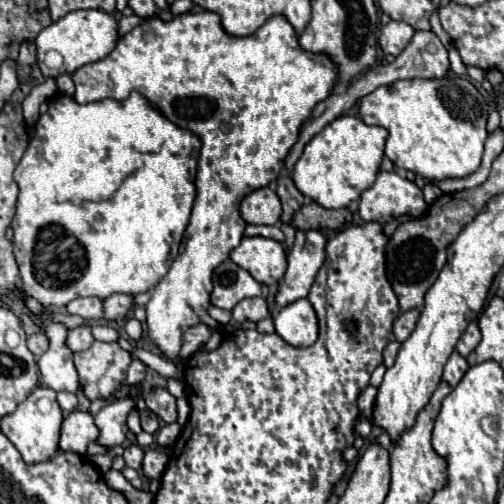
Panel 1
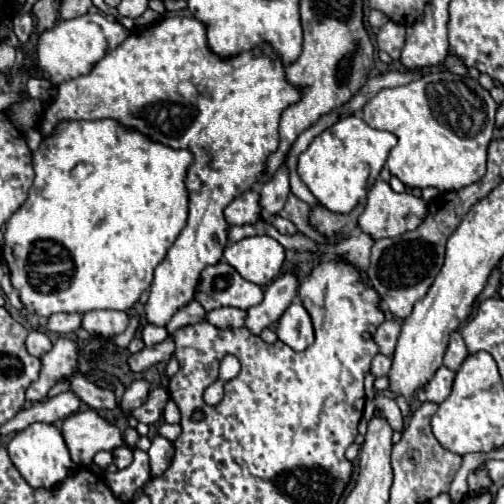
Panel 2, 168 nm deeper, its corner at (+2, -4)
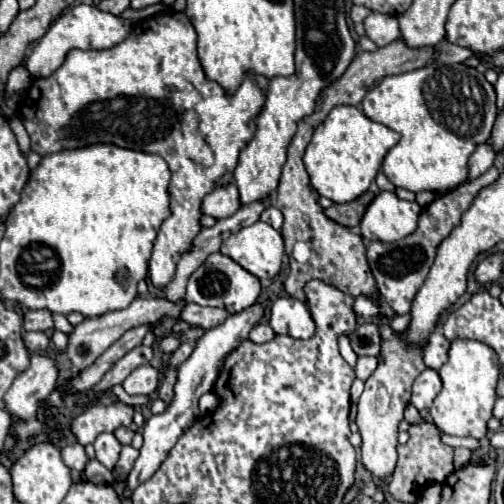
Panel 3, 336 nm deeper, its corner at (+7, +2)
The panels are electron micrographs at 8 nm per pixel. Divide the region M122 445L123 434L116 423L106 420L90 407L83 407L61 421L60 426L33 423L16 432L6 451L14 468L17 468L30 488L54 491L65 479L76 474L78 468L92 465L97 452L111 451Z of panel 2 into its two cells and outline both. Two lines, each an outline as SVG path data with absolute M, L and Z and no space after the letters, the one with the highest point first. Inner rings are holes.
M83 407L61 421L59 426L71 459L79 467L92 465L97 452L111 451L124 445L119 426L103 418L90 407Z
M33 423L16 432L6 448L14 468L23 476L30 488L54 491L65 479L77 473L79 465L73 462L65 444L59 426L44 423Z

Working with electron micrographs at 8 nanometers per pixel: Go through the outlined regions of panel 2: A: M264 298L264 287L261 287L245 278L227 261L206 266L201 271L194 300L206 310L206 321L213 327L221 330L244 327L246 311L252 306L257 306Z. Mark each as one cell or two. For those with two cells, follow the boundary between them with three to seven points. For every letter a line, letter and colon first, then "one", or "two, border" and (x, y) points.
A: two, border (206, 311), (221, 306), (238, 307), (245, 311)

